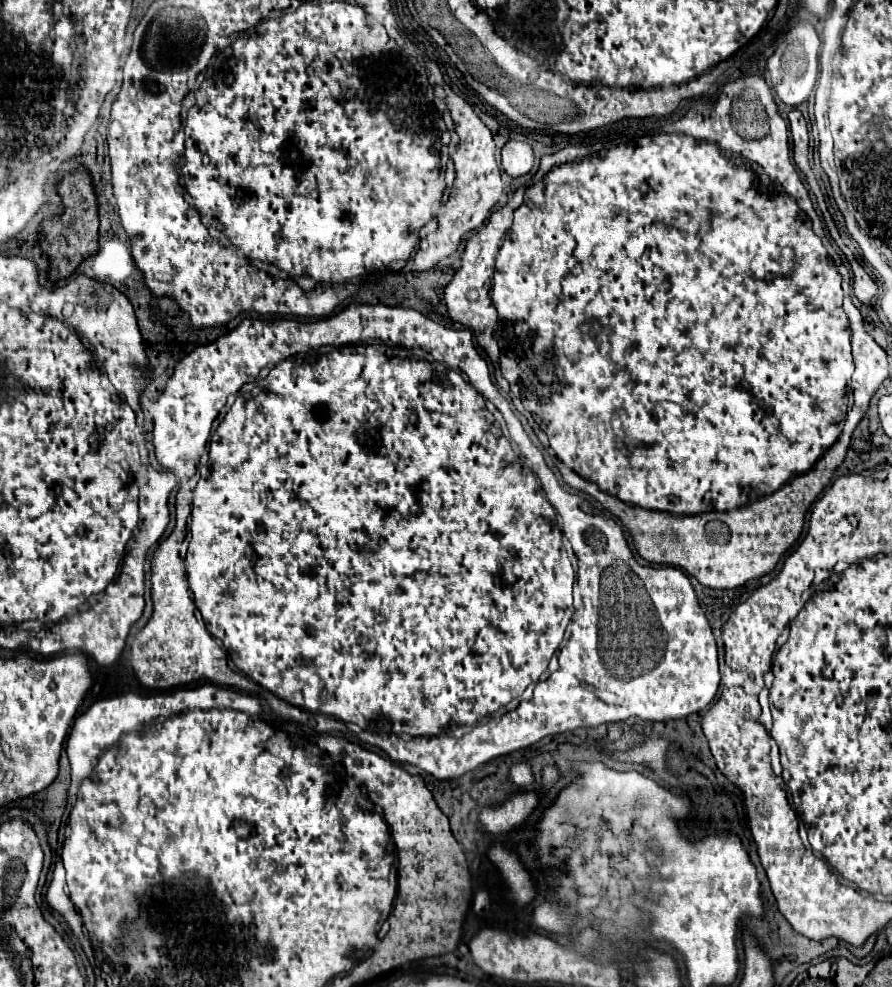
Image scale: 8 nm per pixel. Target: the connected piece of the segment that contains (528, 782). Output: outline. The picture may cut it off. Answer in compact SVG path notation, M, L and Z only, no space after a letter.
M519 763L511 769L511 781L517 787L531 787L533 785L533 775L531 775L531 767L527 763Z

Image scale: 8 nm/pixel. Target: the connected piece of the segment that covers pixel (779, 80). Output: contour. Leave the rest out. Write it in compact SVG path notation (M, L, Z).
M799 21L787 31L777 51L767 59L771 85L781 97L781 101L787 103L789 107L797 107L809 99L817 81L817 73L819 73L819 47L821 47L821 41L813 23Z

